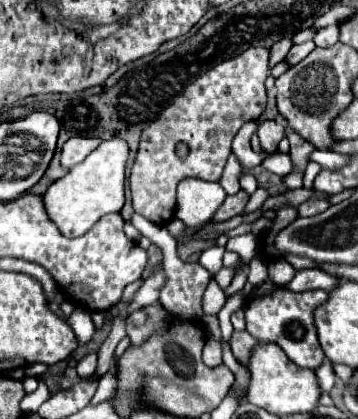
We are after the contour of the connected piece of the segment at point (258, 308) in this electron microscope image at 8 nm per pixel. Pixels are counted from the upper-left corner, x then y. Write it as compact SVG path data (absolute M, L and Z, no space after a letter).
M276 290L270 296L262 298L250 298L244 306L246 312L246 330L256 340L266 340L278 344L290 362L294 362L300 368L316 370L324 362L324 352L318 344L316 328L312 312L322 302L326 302L328 292L326 290L306 290L306 292L290 292L290 290Z

